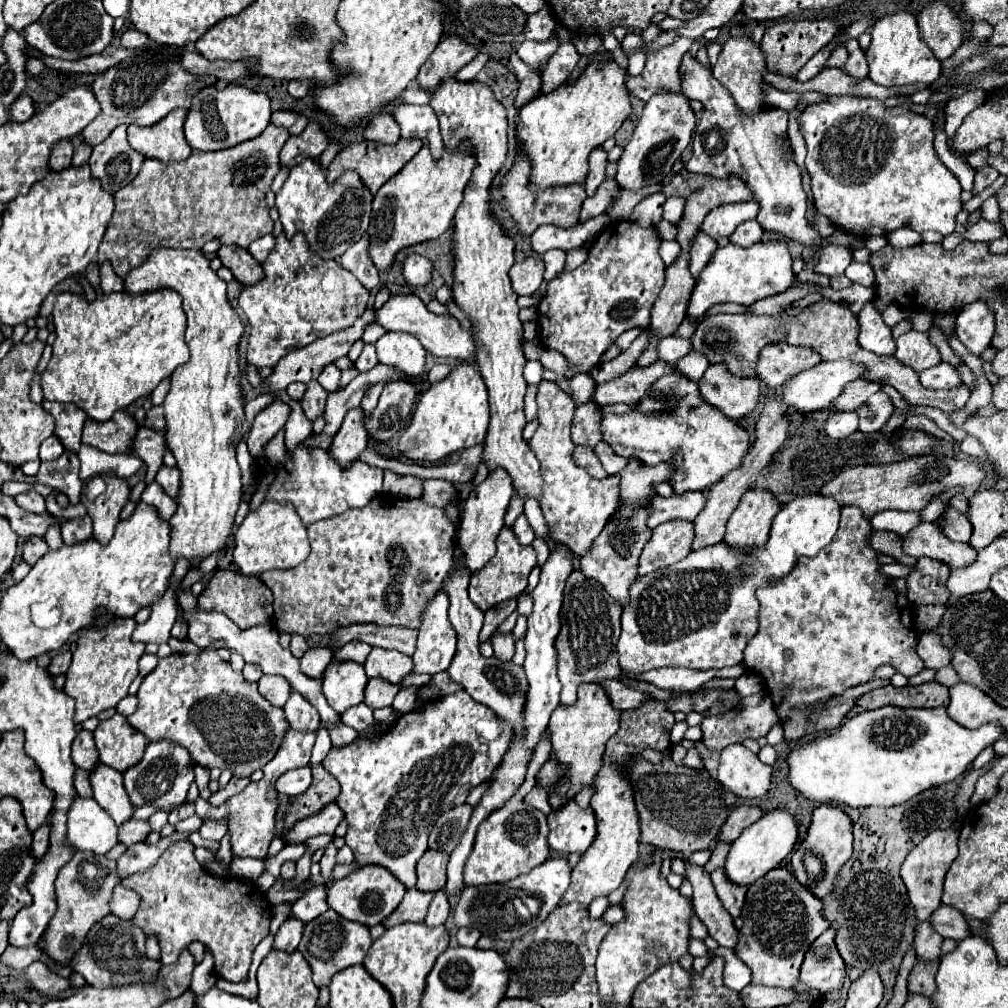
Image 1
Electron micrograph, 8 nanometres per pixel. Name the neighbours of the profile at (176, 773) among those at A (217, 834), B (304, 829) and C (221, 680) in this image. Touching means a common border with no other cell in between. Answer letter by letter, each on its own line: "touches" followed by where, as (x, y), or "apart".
A: apart
B: apart
C: touches (175, 744)

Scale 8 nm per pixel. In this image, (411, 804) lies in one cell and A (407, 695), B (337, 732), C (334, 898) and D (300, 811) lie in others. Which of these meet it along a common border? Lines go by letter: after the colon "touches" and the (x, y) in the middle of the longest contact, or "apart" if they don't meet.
A: touches (408, 712)
B: touches (346, 745)
C: touches (389, 873)
D: touches (334, 778)

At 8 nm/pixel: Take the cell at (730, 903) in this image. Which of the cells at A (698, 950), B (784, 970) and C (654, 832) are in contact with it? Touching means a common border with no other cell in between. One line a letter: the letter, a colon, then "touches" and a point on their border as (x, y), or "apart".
A: apart
B: touches (744, 900)
C: apart

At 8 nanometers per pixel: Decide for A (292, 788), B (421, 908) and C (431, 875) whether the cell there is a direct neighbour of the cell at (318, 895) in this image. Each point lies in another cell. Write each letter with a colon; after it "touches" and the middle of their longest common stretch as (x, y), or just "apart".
A: apart
B: apart
C: apart

